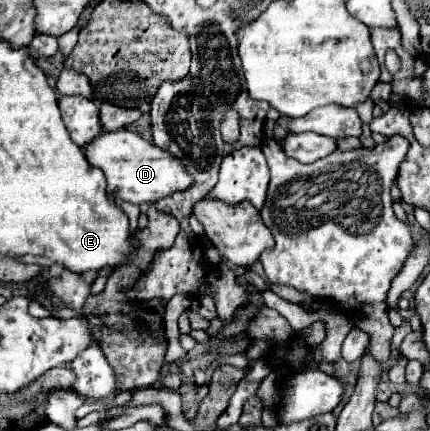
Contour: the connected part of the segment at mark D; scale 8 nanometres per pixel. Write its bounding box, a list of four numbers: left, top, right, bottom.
[83,129,191,203]

